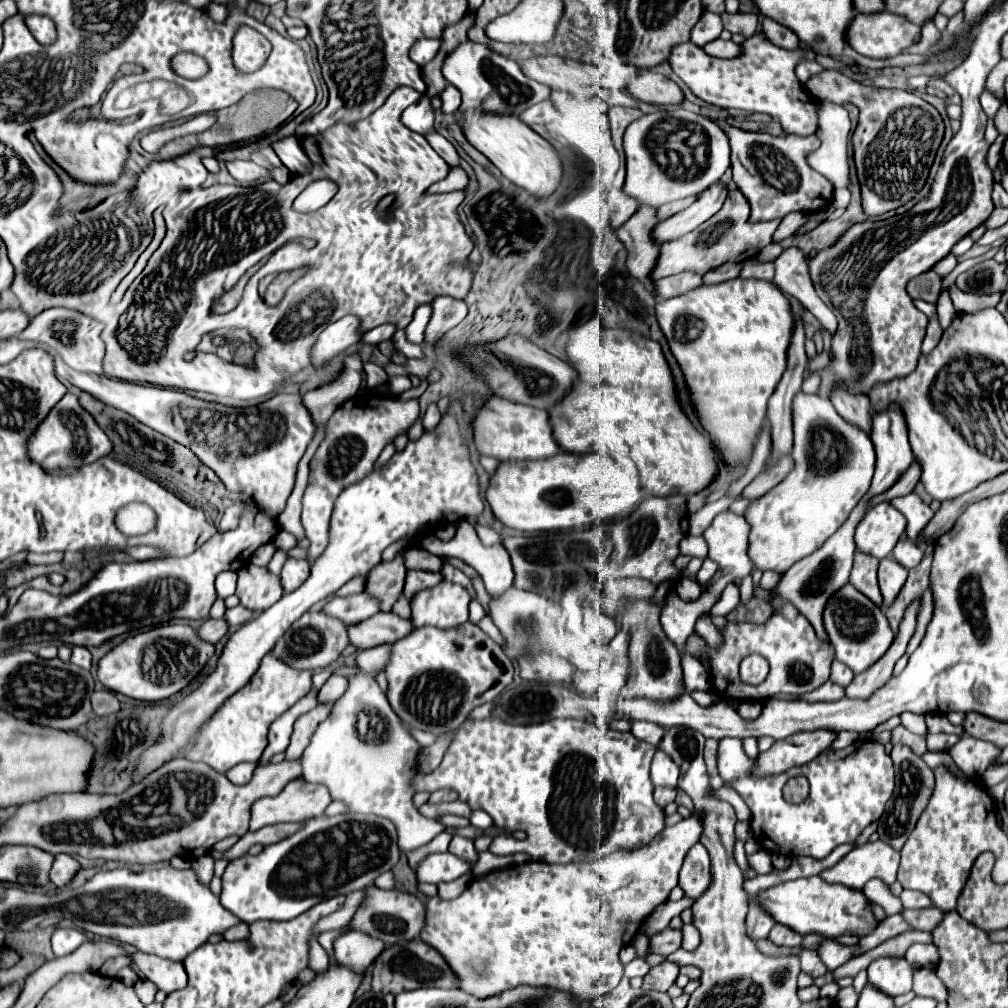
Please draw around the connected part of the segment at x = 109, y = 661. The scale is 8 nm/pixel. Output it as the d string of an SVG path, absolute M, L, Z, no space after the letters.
M189 624L159 626L149 632L129 636L99 660L99 682L113 692L133 700L157 702L183 690L215 654L215 646L197 638L197 628Z

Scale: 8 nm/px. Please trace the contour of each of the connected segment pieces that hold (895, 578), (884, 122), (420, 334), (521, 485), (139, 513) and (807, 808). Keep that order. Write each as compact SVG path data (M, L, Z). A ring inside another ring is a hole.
M891 556L879 562L879 588L885 600L885 608L889 608L889 604L895 600L905 580L907 580L907 570L901 564L897 564Z
M823 70L817 76L811 76L803 84L803 88L809 90L809 94L813 98L819 98L819 100L823 98L823 100L839 105L851 103L859 108L859 128L855 128L855 132L851 136L851 144L853 144L855 172L857 172L859 186L861 186L861 204L863 204L863 212L867 216L879 216L879 214L885 214L889 210L903 206L925 186L935 150L943 140L943 120L931 104L927 104L917 94L907 92L907 90L861 86L859 82L847 78L845 74L841 74L837 70Z
M425 304L425 306L419 306L415 310L415 316L411 320L411 324L405 328L405 334L407 334L407 340L409 342L415 342L415 344L421 344L423 338L425 338L425 328L429 324L429 316L431 316L431 306Z
M559 452L553 460L523 460L517 464L501 462L495 474L489 480L485 498L505 526L521 530L521 532L539 532L539 530L569 530L569 528L583 528L585 524L593 524L597 520L611 520L617 516L629 514L641 500L641 484L637 476L637 468L629 458L607 458L597 452L593 454L571 454Z
M127 504L125 508L121 508L121 512L117 512L117 520L115 520L117 528L123 534L131 534L131 536L151 532L155 522L157 522L157 514L153 514L153 508L149 508L147 504Z
M725 738L719 744L719 774L735 788L751 810L751 832L769 852L785 856L829 856L833 848L853 842L871 822L877 822L889 796L893 794L893 762L883 744L875 740L857 740L843 750L827 750L819 758L791 768L789 772L757 778L751 774L753 760L743 752L739 738ZM803 774L809 780L809 798L799 804L783 800L783 786L789 778Z

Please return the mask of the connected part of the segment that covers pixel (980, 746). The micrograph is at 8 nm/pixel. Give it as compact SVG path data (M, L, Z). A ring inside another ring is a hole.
M963 736L951 748L949 754L953 756L953 760L961 772L965 772L971 778L979 778L991 764L991 760L995 756L999 756L999 752L1001 752L999 748L995 748L993 744L989 744L985 740L975 740L971 736Z

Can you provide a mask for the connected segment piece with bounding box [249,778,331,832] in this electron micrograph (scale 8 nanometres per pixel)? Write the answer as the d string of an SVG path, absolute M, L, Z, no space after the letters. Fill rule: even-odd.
M303 778L291 780L283 792L273 798L261 798L251 808L251 832L257 832L269 824L281 822L303 822L309 818L323 816L331 804L329 790L321 784L307 782Z

